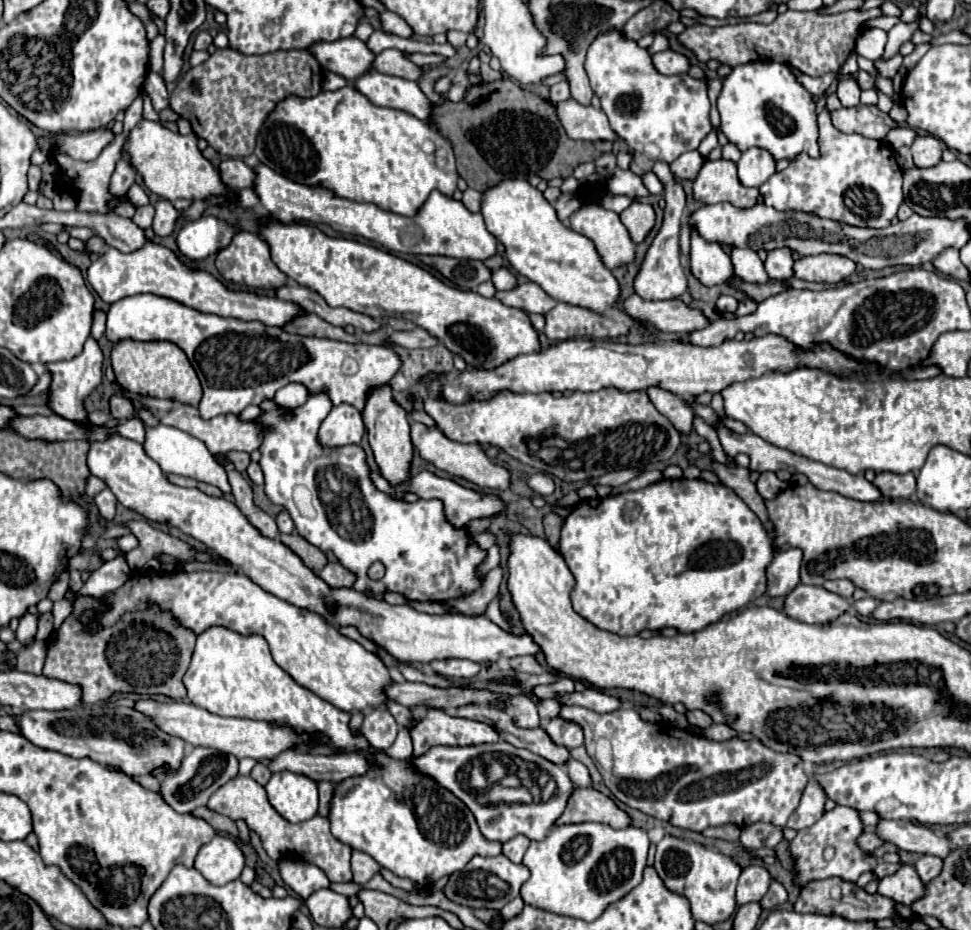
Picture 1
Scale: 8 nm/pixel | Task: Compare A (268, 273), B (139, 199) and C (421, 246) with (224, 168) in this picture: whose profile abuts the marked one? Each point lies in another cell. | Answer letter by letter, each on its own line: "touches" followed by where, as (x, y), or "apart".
A: apart
B: apart
C: touches (253, 174)

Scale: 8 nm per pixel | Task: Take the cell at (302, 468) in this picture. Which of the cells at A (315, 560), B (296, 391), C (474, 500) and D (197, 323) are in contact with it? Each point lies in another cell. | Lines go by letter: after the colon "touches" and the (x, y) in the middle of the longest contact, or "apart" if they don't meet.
A: touches (310, 542)
B: touches (290, 407)
C: touches (443, 512)
D: touches (326, 393)

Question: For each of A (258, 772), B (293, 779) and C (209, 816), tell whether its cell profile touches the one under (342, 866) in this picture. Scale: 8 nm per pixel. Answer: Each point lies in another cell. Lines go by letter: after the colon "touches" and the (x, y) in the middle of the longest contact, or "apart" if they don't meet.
A: touches (255, 781)
B: touches (280, 814)
C: touches (220, 814)

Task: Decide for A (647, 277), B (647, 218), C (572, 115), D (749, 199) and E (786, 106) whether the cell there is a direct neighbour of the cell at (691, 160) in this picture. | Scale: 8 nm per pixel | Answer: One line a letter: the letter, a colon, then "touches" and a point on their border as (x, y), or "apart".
A: touches (673, 173)
B: apart
C: apart
D: touches (699, 170)
E: apart

